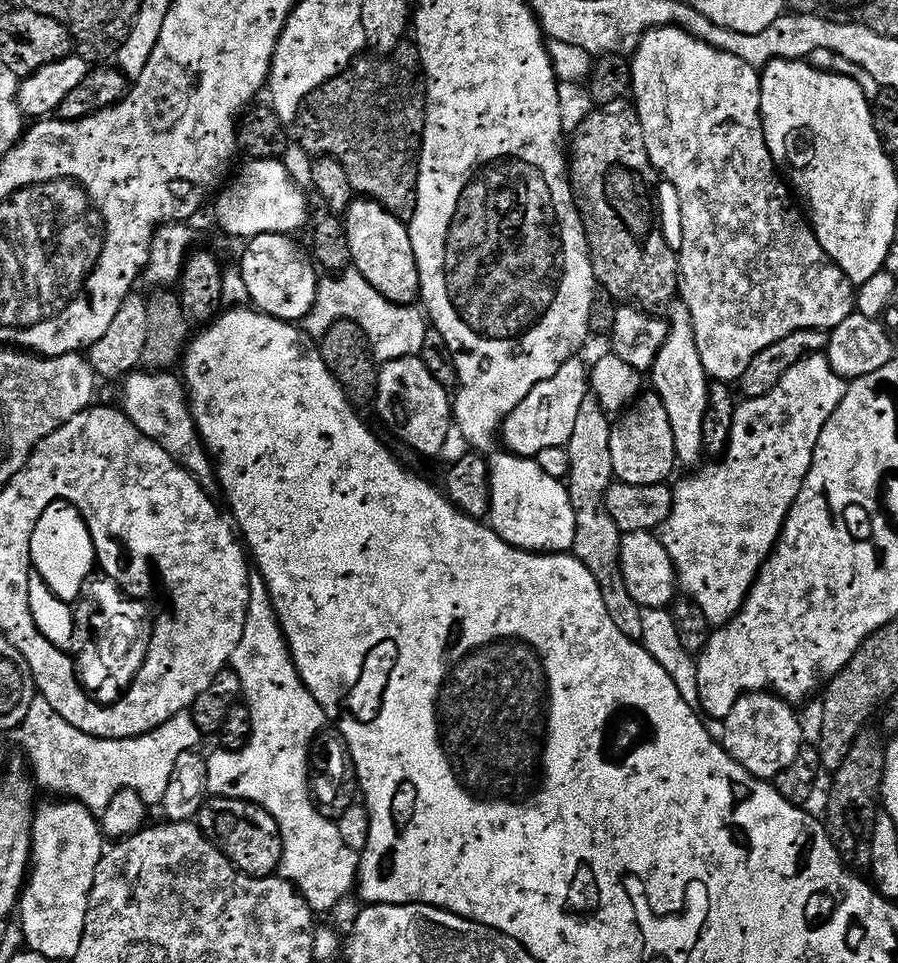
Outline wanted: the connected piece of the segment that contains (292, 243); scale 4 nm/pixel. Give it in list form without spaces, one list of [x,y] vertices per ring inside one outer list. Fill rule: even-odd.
[[[271,232],[261,236],[251,237],[244,248],[244,257],[240,260],[240,280],[244,283],[244,288],[248,291],[248,296],[253,305],[259,311],[274,316],[279,320],[289,322],[303,321],[304,317],[312,313],[312,308],[316,304],[316,297],[320,295],[321,277],[318,273],[317,265],[310,255],[307,247],[300,248],[300,244],[291,235],[283,232]]]

